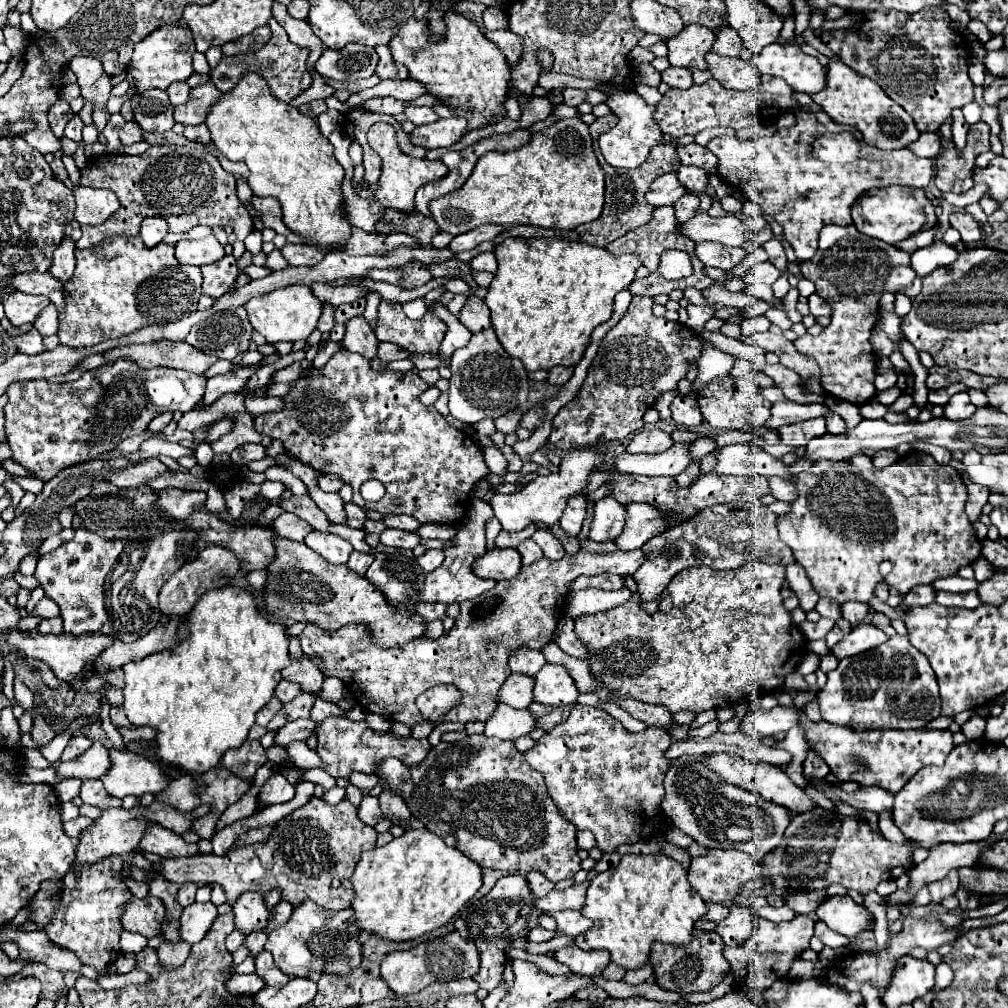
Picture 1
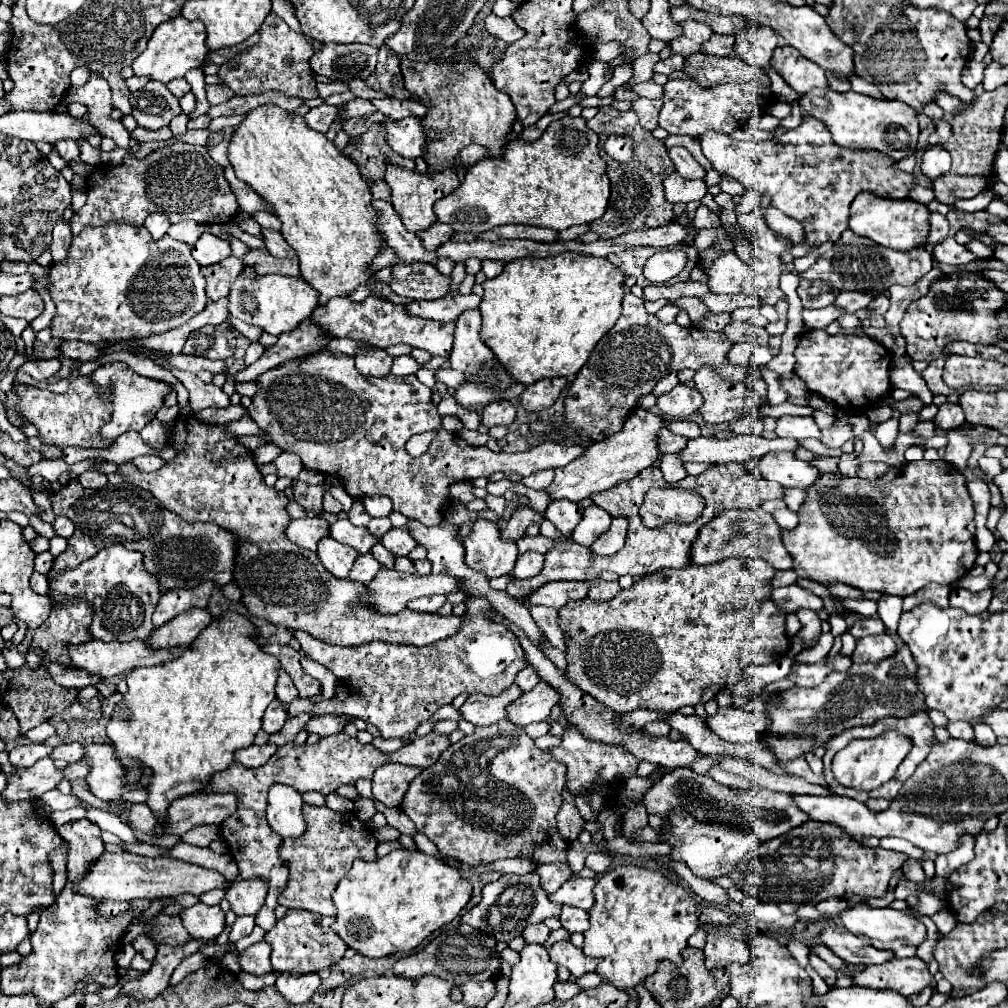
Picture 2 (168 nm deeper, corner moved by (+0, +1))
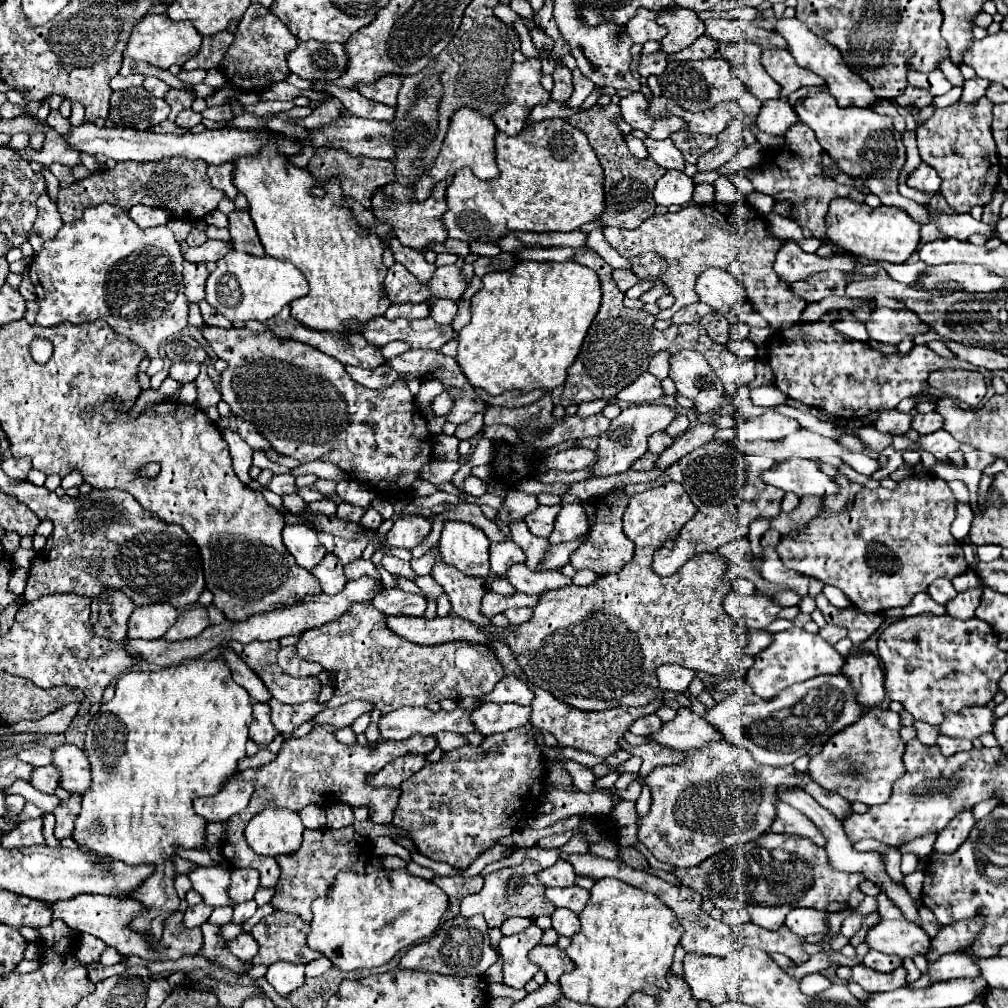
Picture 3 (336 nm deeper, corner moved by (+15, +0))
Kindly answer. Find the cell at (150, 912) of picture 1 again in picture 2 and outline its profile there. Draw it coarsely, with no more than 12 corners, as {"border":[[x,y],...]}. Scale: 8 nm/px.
{"border":[[137,936],[133,948],[147,958],[155,958],[155,944],[147,936]]}

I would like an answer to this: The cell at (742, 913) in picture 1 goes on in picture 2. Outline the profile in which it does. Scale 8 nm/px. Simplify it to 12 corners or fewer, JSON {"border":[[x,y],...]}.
{"border":[[707,934],[707,970],[749,962],[747,942]]}

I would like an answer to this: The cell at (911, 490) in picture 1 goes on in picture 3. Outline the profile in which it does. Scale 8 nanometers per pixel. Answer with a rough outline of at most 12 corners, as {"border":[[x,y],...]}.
{"border":[[934,473],[782,535],[788,569],[864,613],[968,569]]}

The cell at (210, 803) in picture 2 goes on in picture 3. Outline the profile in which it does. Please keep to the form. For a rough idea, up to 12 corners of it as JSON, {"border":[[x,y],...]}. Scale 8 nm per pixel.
{"border":[[250,781],[226,783],[212,797],[196,797],[206,821],[226,821],[252,795]]}

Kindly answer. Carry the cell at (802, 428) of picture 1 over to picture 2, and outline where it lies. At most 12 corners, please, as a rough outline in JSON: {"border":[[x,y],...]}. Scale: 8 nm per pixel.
{"border":[[781,416],[775,434],[819,438],[811,416]]}

